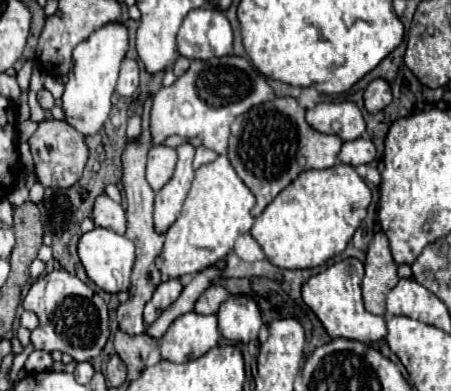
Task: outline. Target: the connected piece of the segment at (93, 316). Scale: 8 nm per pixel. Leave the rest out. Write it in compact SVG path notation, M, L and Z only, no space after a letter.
M55 270L35 280L23 300L23 308L33 310L39 316L39 326L31 332L31 344L37 350L59 350L77 362L85 362L97 358L109 338L109 314L105 300L65 270Z

